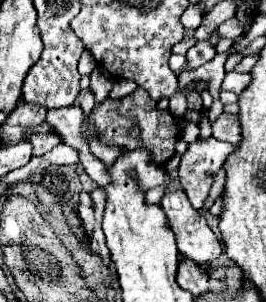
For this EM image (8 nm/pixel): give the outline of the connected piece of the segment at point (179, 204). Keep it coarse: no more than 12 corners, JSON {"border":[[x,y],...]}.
{"border":[[167,190],[161,208],[177,248],[199,264],[223,252],[221,242],[183,190]]}

